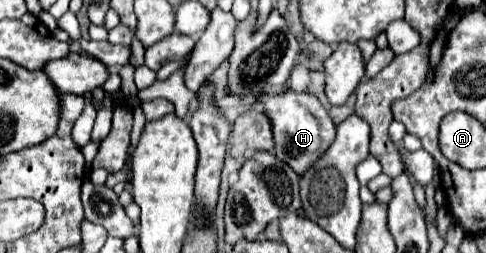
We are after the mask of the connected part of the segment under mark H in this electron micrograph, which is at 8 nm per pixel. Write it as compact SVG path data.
M286 91L278 95L258 95L258 105L264 107L266 115L272 119L272 131L274 131L274 153L280 161L288 163L300 177L318 161L318 157L332 145L336 137L336 125L332 125L330 115L322 107L322 103L308 93L296 93Z

